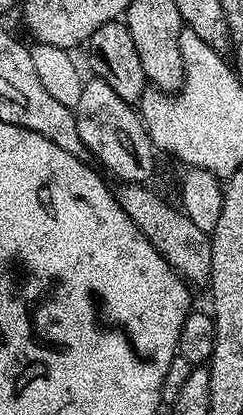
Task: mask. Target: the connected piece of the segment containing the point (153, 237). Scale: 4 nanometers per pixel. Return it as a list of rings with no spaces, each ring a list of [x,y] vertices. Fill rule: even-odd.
[[[125,183],[116,190],[117,201],[127,211],[131,223],[143,231],[143,235],[155,247],[176,273],[181,274],[190,286],[205,285],[211,275],[210,234],[191,223],[191,219],[176,204],[168,205],[159,194],[145,183]]]

